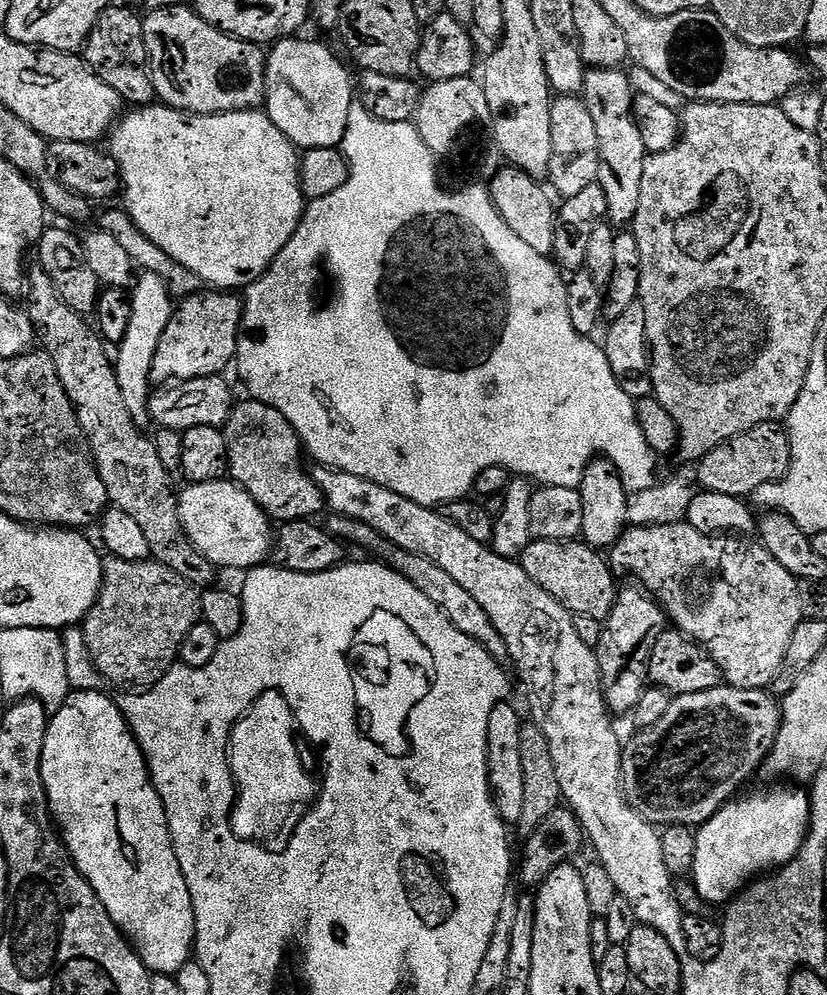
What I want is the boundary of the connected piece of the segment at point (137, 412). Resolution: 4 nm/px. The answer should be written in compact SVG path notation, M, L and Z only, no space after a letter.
M144 272L135 281L130 295L132 298L130 330L126 330L126 338L118 346L117 352L120 353L115 353L114 367L118 386L122 386L122 399L126 402L126 410L130 410L137 426L147 429L150 424L148 384L153 383L152 367L154 366L154 356L158 350L158 342L162 342L162 334L166 334L166 326L172 321L174 297L168 291L166 282L161 276L156 276L152 272Z

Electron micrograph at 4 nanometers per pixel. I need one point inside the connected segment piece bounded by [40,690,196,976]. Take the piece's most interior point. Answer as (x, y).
(108, 813)

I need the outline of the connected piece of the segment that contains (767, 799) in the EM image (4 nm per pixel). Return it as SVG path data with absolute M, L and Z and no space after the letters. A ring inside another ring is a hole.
M768 786L765 792L756 792L753 796L748 796L745 800L741 798L733 799L731 802L724 805L723 808L717 810L705 824L699 825L696 835L697 849L694 855L694 866L690 875L691 883L695 884L696 892L699 893L701 901L705 905L708 904L721 904L721 906L727 905L729 901L733 899L741 890L748 887L753 880L757 879L761 874L771 873L777 868L781 868L784 864L789 864L794 857L798 854L798 850L802 846L802 842L806 838L808 833L808 819L810 818L810 806L808 805L808 794L807 791L798 789L796 786L788 786L792 788L776 788L780 786Z

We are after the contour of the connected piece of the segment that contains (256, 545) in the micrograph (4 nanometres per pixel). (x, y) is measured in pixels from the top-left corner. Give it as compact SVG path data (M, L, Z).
M225 478L214 482L188 484L179 493L180 526L188 540L213 567L251 570L261 567L274 546L274 524L268 515L250 498L246 489L235 480Z

